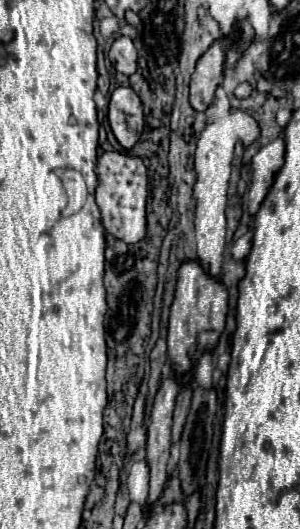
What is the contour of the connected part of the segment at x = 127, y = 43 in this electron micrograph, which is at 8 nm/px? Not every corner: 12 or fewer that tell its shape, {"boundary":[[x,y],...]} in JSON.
{"boundary":[[128,36],[116,38],[108,58],[116,72],[136,72],[138,54]]}

